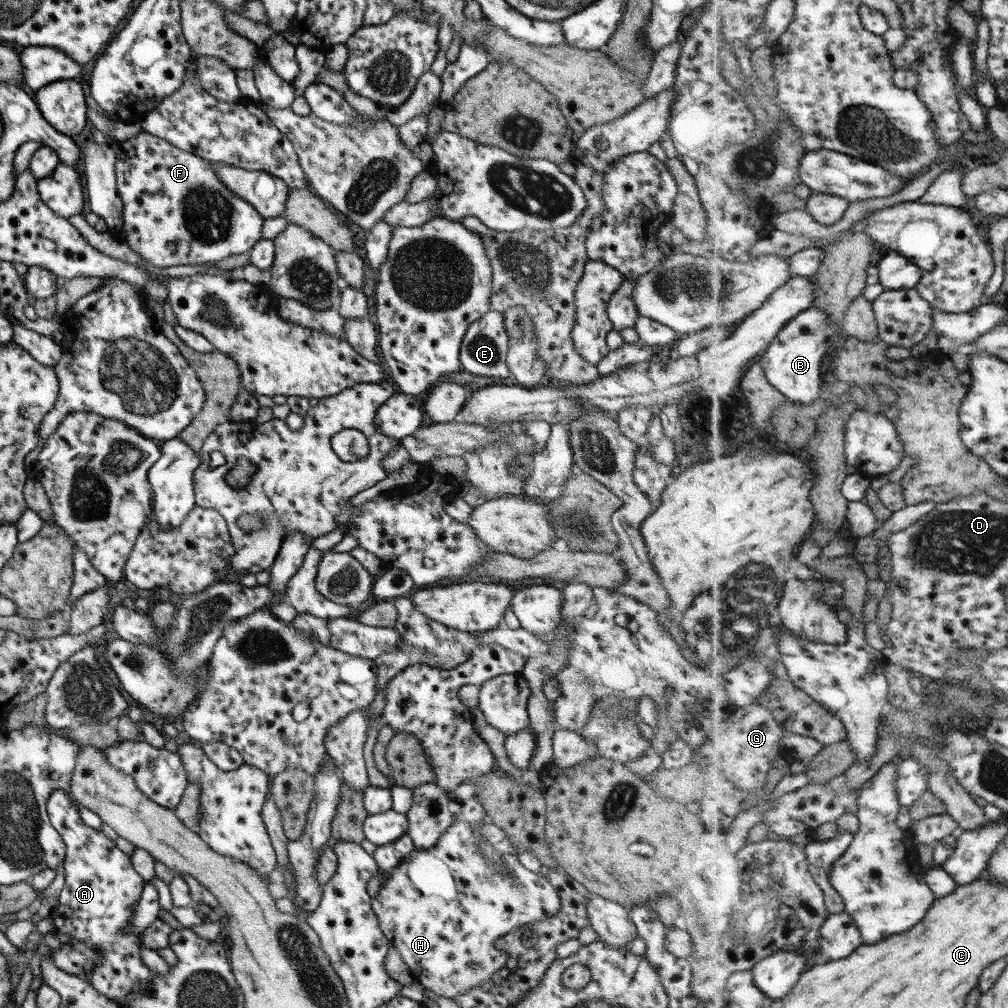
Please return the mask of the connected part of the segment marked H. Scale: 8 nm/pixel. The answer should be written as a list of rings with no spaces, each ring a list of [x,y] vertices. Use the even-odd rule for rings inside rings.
[[[482,819],[480,822],[463,822],[458,820],[451,824],[451,827],[447,827],[443,831],[443,835],[439,837],[439,841],[435,843],[433,849],[427,851],[422,849],[415,849],[406,860],[402,860],[389,874],[386,886],[380,886],[375,898],[371,900],[371,910],[378,920],[379,928],[383,933],[383,936],[390,942],[390,946],[393,946],[401,956],[401,960],[407,964],[411,972],[417,977],[416,981],[422,985],[427,990],[431,990],[433,994],[437,996],[443,996],[445,998],[455,998],[460,994],[465,994],[474,986],[479,986],[485,980],[488,980],[490,976],[494,974],[496,970],[504,968],[506,961],[506,954],[500,954],[498,950],[495,950],[493,946],[493,940],[511,932],[513,928],[520,928],[524,924],[529,924],[530,922],[538,922],[538,920],[547,919],[551,915],[555,915],[559,911],[559,898],[555,889],[551,886],[551,883],[545,878],[543,873],[534,873],[527,870],[524,866],[521,866],[518,861],[518,852],[515,846],[509,843],[505,833],[501,831],[501,828],[497,824],[489,822],[487,819]],[[481,844],[489,844],[493,850],[497,851],[502,858],[502,863],[505,868],[511,870],[513,878],[515,880],[507,880],[503,878],[501,873],[496,870],[494,862],[490,862],[486,858],[482,857],[479,848]]]

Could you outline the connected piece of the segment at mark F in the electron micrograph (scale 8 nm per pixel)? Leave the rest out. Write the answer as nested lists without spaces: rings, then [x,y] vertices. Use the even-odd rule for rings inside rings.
[[[140,131],[138,134],[131,136],[124,140],[114,144],[117,147],[116,161],[114,164],[114,175],[116,176],[116,191],[119,198],[122,200],[122,228],[117,235],[120,240],[133,251],[136,252],[141,258],[144,258],[147,262],[153,263],[156,267],[163,268],[168,266],[177,265],[218,265],[223,259],[228,256],[238,254],[248,254],[251,247],[261,240],[262,235],[262,222],[264,218],[259,216],[259,213],[242,198],[235,196],[229,188],[227,188],[214,173],[211,163],[208,163],[205,159],[199,158],[190,152],[183,152],[176,146],[169,144],[166,140],[157,138],[148,132]]]

